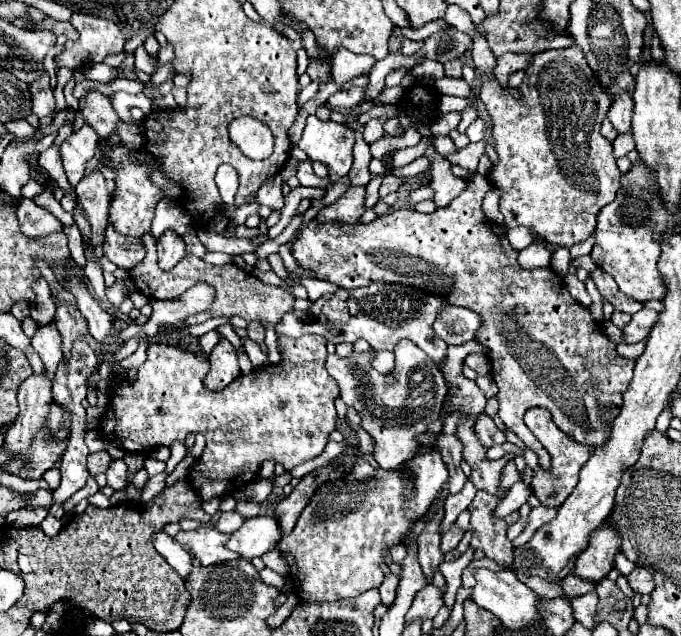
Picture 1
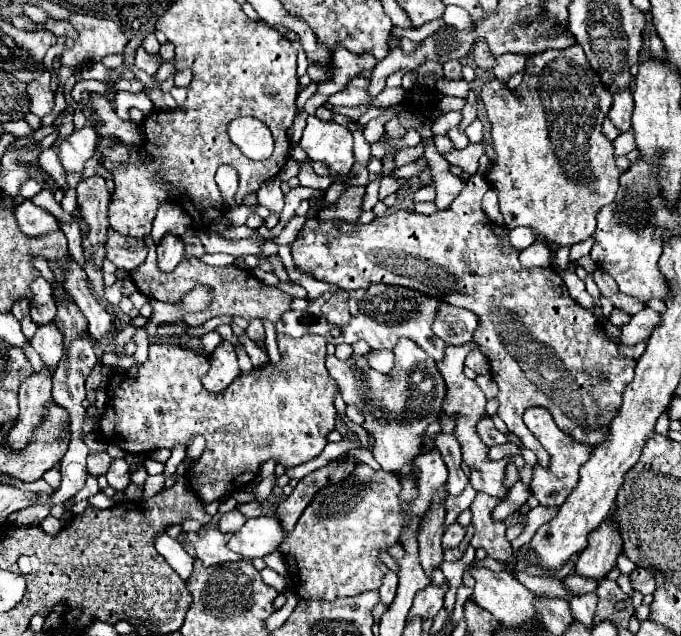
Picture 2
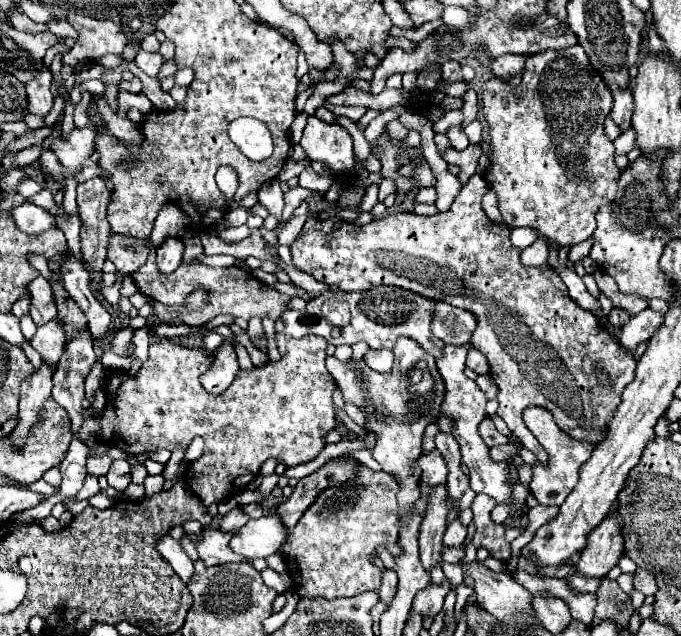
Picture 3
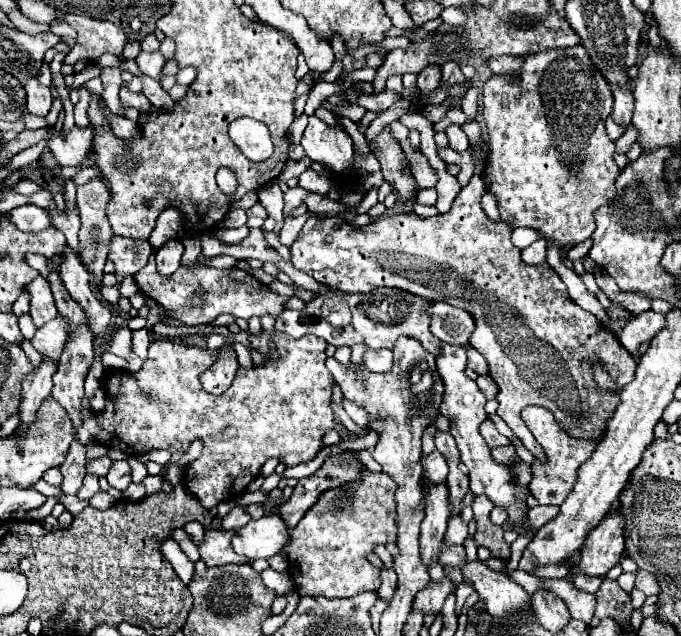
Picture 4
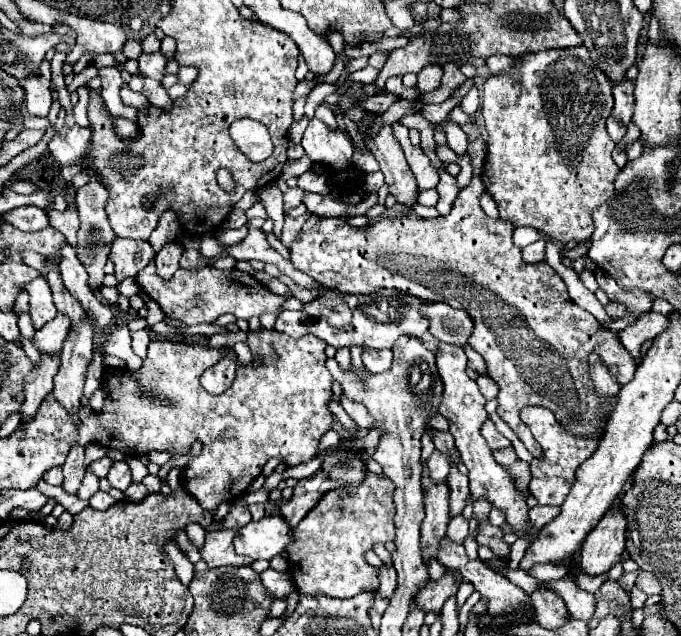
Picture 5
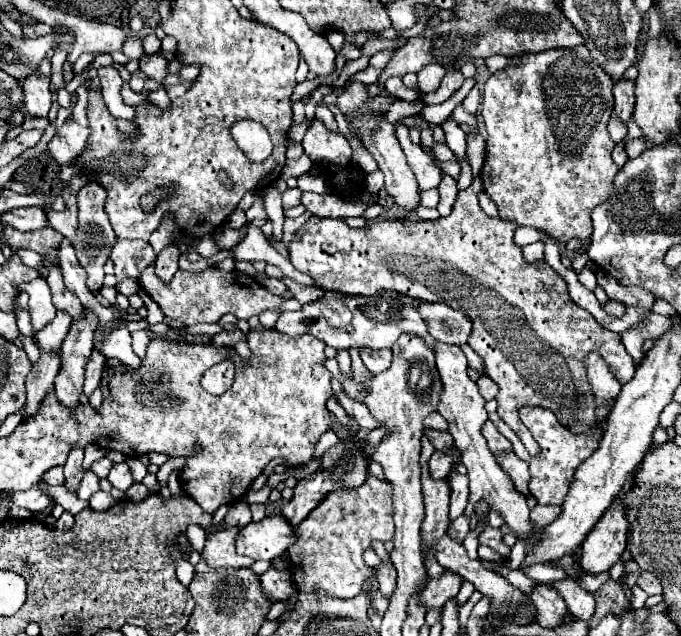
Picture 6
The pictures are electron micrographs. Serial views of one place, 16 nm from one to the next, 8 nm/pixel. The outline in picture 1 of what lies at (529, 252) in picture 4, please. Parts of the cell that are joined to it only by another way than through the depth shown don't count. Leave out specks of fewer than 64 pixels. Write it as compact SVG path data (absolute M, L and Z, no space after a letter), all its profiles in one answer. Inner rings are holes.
M530 244L528 250L520 250L518 252L518 264L524 270L536 270L536 268L546 268L550 266L550 250L542 244Z

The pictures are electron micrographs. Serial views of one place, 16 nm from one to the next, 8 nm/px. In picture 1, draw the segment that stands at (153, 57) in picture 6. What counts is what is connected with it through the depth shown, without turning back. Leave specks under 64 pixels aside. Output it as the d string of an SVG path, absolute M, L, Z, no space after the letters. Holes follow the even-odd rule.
M144 46L136 48L134 58L136 58L136 68L138 68L138 70L142 70L142 72L146 72L146 74L152 74L152 72L154 72L154 58L146 54Z

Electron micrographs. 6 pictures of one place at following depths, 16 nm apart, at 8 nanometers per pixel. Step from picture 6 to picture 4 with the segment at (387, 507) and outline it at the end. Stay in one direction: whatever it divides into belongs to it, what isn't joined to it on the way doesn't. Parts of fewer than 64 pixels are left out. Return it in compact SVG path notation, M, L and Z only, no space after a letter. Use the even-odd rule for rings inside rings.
M366 466L360 472L362 476L356 484L322 492L290 532L290 542L282 552L300 596L350 598L366 590L378 590L380 586L380 568L370 566L368 554L378 544L396 542L396 482L388 474L372 472Z

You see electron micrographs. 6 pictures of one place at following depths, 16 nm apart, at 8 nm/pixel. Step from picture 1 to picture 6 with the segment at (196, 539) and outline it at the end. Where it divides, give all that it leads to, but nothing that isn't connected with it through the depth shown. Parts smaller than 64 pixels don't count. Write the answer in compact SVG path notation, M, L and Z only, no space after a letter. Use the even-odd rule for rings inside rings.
M226 528L226 530L214 530L206 534L206 544L202 550L202 558L208 562L212 568L222 568L222 566L232 566L232 568L242 568L242 566L252 566L254 560L248 556L240 556L234 550L234 538L238 534L238 528Z

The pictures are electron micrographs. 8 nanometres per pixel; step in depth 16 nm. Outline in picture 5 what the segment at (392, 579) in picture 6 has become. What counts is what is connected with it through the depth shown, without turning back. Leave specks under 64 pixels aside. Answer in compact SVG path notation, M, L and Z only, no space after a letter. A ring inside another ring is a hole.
M382 566L378 578L380 578L380 588L378 588L380 596L386 598L386 600L390 600L392 594L394 594L394 590L396 590L396 570L388 568L388 566Z

